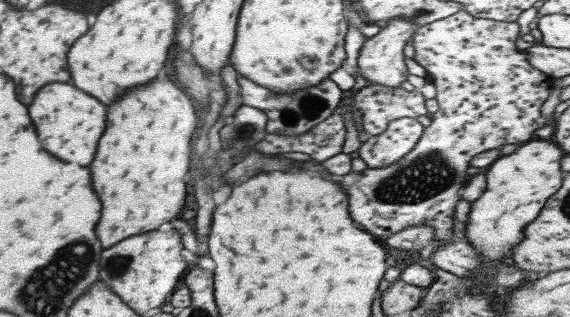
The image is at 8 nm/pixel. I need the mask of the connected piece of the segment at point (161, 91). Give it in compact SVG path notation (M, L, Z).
M166 78L132 90L132 94L108 108L104 134L90 162L92 190L102 204L100 220L94 228L102 248L110 248L128 236L156 230L180 212L186 192L182 176L188 170L188 140L194 128L192 102Z

